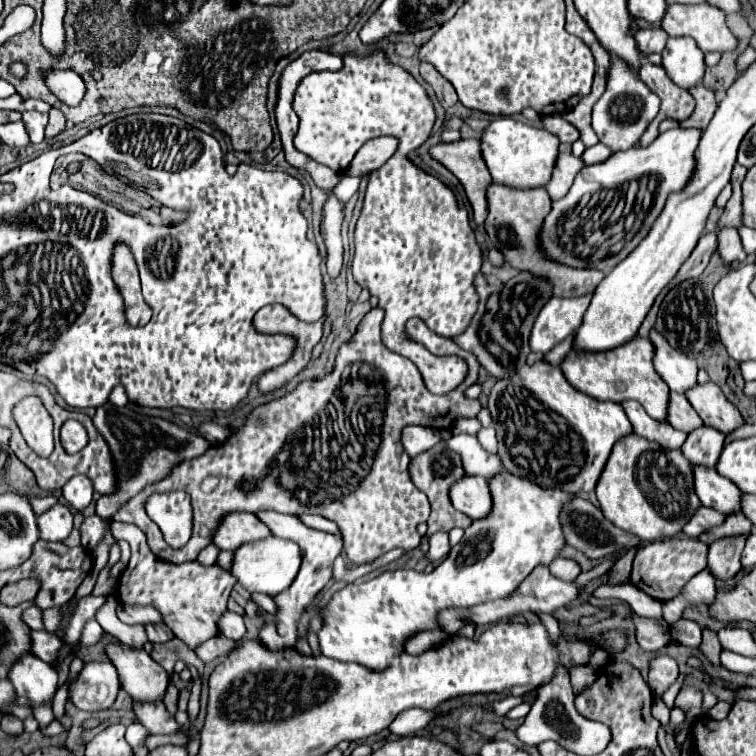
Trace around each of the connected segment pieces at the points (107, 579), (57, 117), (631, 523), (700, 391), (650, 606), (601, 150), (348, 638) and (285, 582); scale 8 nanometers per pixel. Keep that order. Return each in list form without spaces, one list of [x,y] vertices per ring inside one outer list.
[[[102,569],[98,575],[92,594],[95,596],[107,596],[117,581],[116,578],[113,578],[109,574],[109,569]]]
[[[56,108],[50,110],[50,121],[45,128],[45,138],[51,139],[63,132],[65,128],[65,116],[61,116],[61,111]]]
[[[637,434],[619,440],[609,456],[605,472],[597,482],[597,500],[603,516],[617,528],[637,536],[643,544],[675,538],[701,506],[695,494],[693,464],[681,450],[665,450],[657,442]]]
[[[713,382],[703,384],[703,386],[699,384],[697,388],[689,390],[687,400],[697,410],[697,414],[703,418],[705,426],[719,430],[725,436],[745,424],[737,406],[731,404],[721,392],[721,388],[717,388],[717,384]]]
[[[619,584],[619,586],[599,586],[593,590],[595,598],[619,598],[625,600],[637,614],[659,618],[661,616],[661,602],[653,600],[633,584]]]
[[[595,144],[595,146],[591,146],[591,148],[587,148],[585,152],[583,152],[583,162],[585,164],[599,164],[599,162],[603,162],[603,160],[607,160],[611,156],[611,150],[609,148],[605,148],[605,144]]]
[[[503,472],[495,478],[489,480],[489,488],[491,488],[491,496],[493,496],[493,512],[491,516],[487,516],[485,520],[475,520],[463,534],[461,542],[455,544],[451,548],[451,552],[447,554],[447,558],[435,566],[433,572],[425,574],[425,572],[417,572],[417,570],[385,570],[377,576],[371,576],[367,578],[365,582],[355,582],[355,584],[349,584],[345,586],[343,590],[335,592],[331,596],[331,600],[321,608],[321,614],[323,614],[323,628],[319,630],[319,646],[321,646],[321,654],[333,658],[333,660],[339,660],[339,662],[357,662],[373,672],[383,672],[385,668],[389,666],[395,666],[399,662],[399,656],[405,652],[405,642],[409,638],[413,638],[415,634],[423,632],[423,630],[441,630],[441,624],[439,624],[439,612],[441,610],[447,610],[447,608],[471,608],[471,606],[477,606],[477,604],[483,604],[483,602],[489,602],[489,600],[501,600],[501,598],[507,598],[515,588],[517,584],[521,584],[521,580],[525,576],[529,576],[529,572],[537,566],[537,564],[551,564],[557,556],[559,556],[559,550],[561,546],[565,544],[565,538],[563,538],[563,532],[561,532],[561,524],[559,524],[559,510],[561,506],[571,498],[567,492],[557,492],[553,488],[541,488],[533,482],[527,482],[527,480],[517,480],[517,476],[511,476],[509,472]]]
[[[273,536],[269,540],[249,542],[249,544],[243,544],[241,548],[237,548],[233,566],[231,566],[239,584],[243,584],[249,592],[261,592],[267,596],[277,596],[277,594],[285,592],[297,578],[299,568],[301,568],[301,552],[299,552],[297,544],[283,540],[283,538],[273,538]]]

